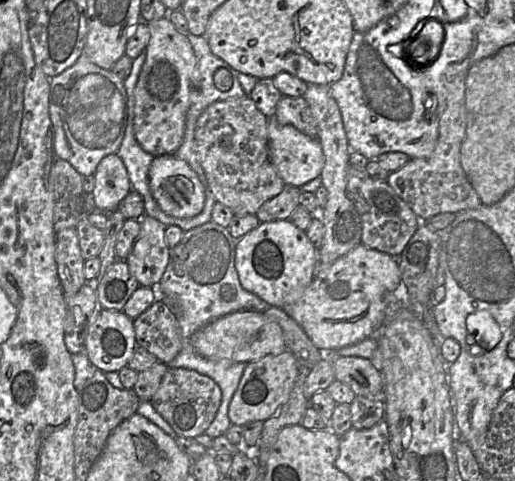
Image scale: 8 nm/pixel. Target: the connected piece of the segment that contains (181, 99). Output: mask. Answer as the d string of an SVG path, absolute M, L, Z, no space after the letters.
M167 16L147 24L150 40L134 89L133 128L141 148L157 157L174 154L183 142L197 58L188 37L178 31Z

